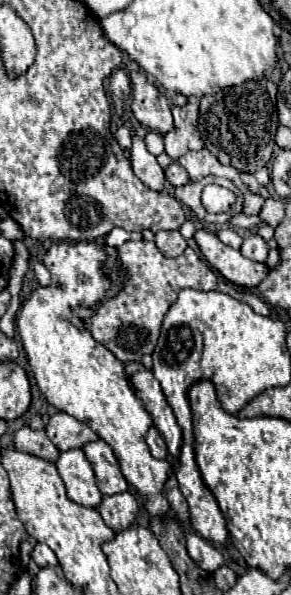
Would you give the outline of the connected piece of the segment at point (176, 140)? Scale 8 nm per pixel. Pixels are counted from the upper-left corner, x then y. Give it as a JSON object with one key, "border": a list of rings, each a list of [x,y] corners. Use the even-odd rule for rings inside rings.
{"border":[[[191,97],[187,105],[173,107],[175,129],[165,135],[165,153],[171,159],[183,157],[187,151],[203,149],[197,133],[197,115],[199,115],[199,99]]]}

